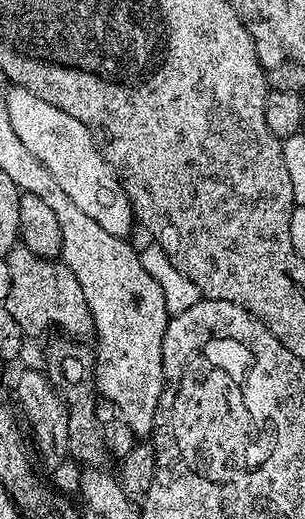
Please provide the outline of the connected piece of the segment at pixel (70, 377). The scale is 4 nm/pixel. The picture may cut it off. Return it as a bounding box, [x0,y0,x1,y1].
[44,343,108,469]

